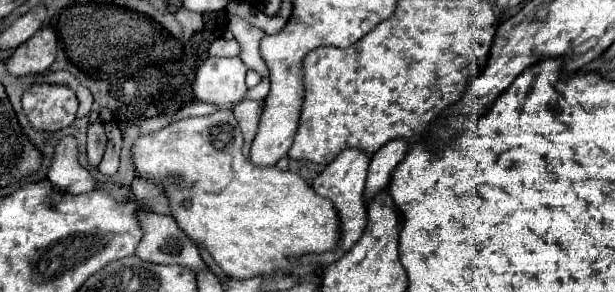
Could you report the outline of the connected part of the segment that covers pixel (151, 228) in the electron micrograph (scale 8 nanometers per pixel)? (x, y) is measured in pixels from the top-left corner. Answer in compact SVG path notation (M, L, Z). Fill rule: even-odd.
M142 212L144 238L136 248L136 256L154 264L180 264L198 274L206 264L184 230L174 222L172 216L154 212Z

